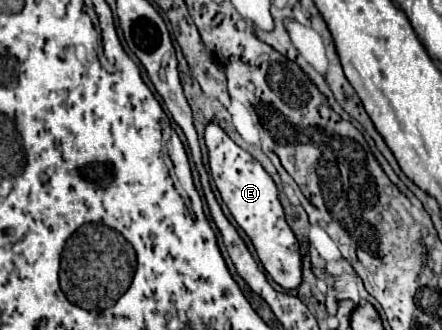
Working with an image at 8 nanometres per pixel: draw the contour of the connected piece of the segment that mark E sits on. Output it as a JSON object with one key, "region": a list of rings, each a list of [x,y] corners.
{"region":[[[207,124],[205,128],[205,144],[209,152],[209,168],[215,180],[215,186],[233,214],[235,222],[245,230],[249,240],[255,246],[255,252],[267,270],[267,274],[285,290],[293,290],[301,282],[301,254],[297,238],[285,222],[283,206],[277,198],[277,188],[271,176],[263,170],[263,166],[239,148],[217,124]]]}

